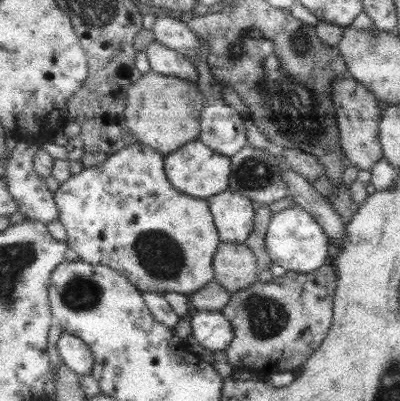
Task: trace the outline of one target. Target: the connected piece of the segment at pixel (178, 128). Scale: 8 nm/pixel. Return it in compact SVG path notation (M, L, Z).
M150 70L128 90L126 121L139 142L166 156L199 140L204 106L202 90L197 83Z

